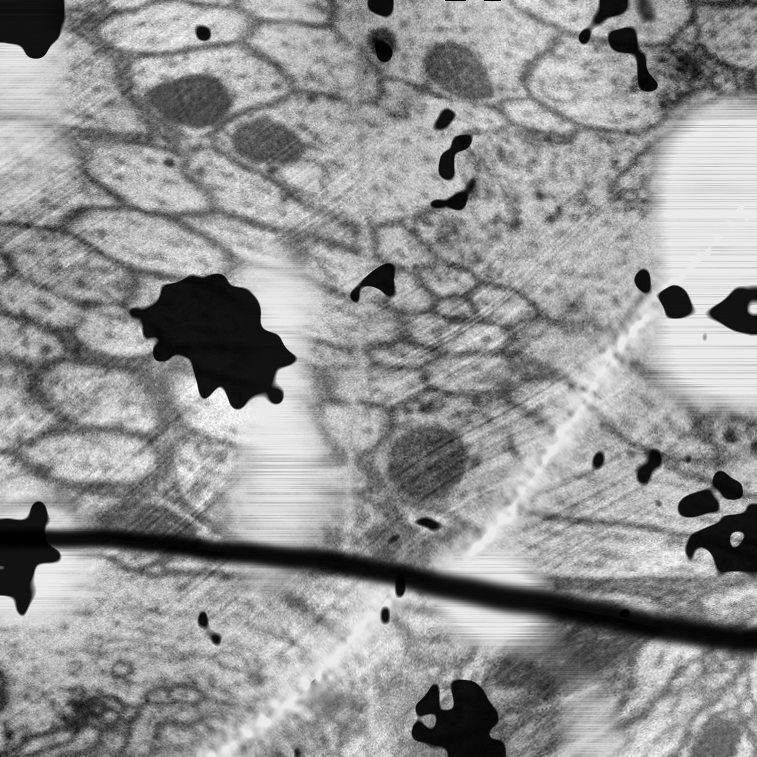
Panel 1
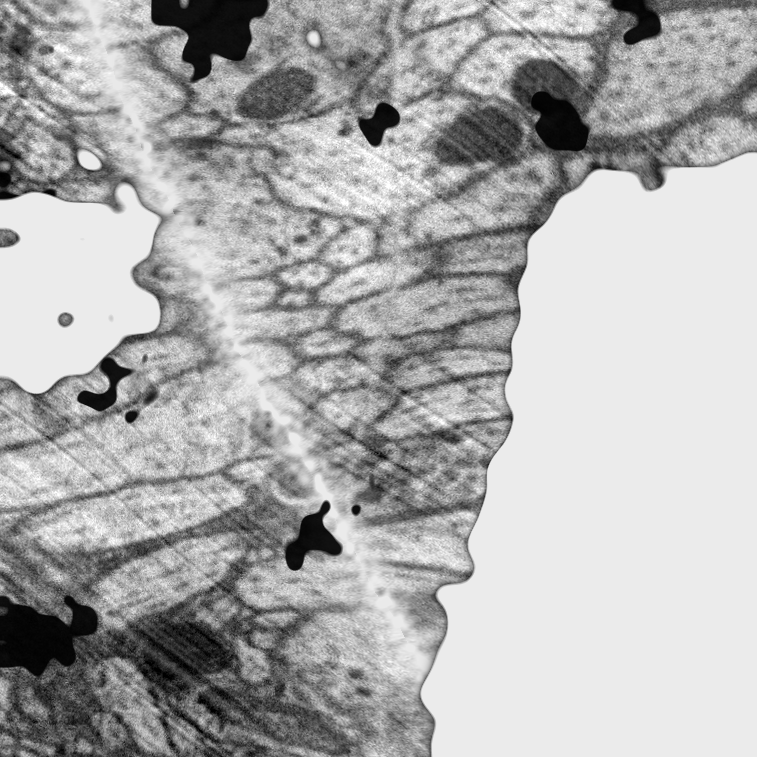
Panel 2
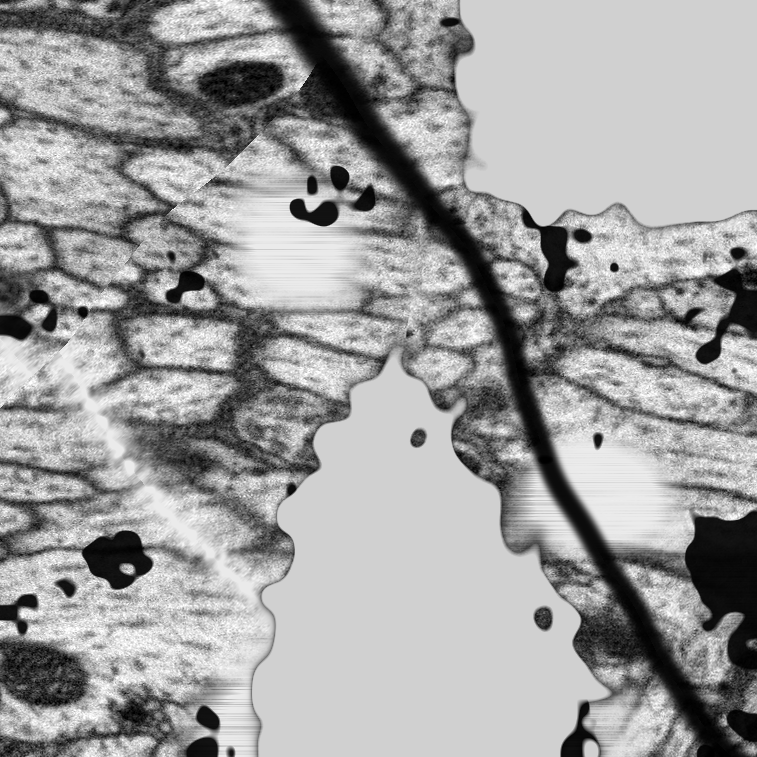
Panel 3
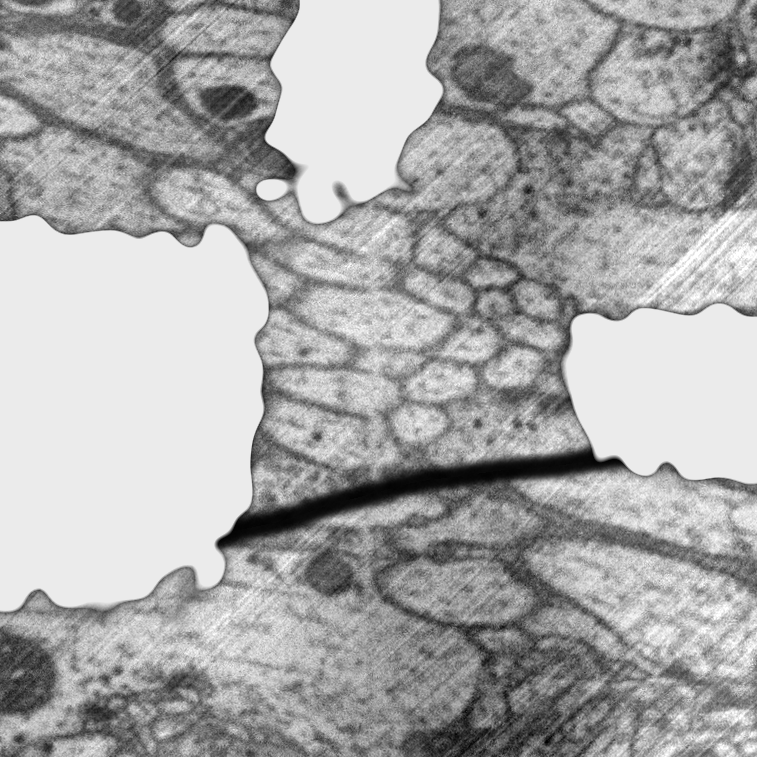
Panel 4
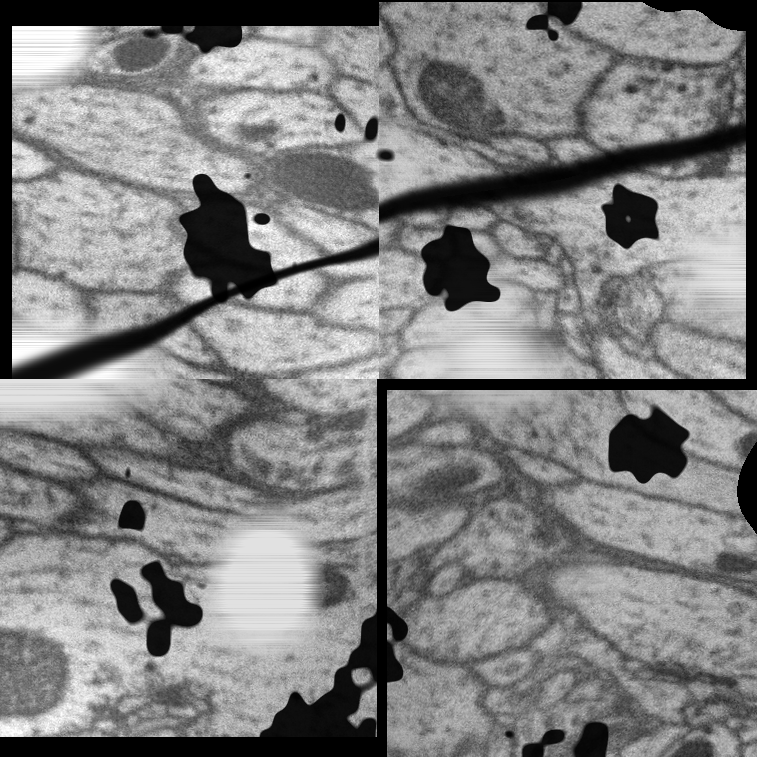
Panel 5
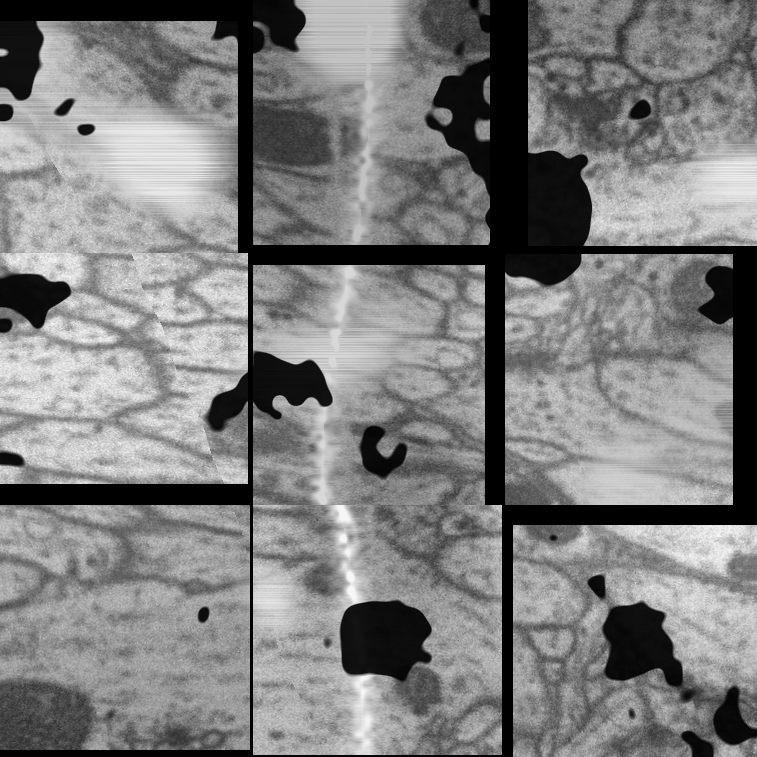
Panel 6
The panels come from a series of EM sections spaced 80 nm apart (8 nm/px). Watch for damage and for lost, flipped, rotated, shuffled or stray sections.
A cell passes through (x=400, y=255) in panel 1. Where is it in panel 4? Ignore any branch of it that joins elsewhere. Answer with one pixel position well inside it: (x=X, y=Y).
(x=437, y=248)

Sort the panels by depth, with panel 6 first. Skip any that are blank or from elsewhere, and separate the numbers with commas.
6, 5, 4, 3, 2, 1

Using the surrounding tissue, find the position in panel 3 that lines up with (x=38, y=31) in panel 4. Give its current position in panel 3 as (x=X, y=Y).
(x=19, y=32)

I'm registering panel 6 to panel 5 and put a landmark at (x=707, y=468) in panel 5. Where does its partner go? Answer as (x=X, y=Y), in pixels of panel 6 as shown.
(x=685, y=438)

